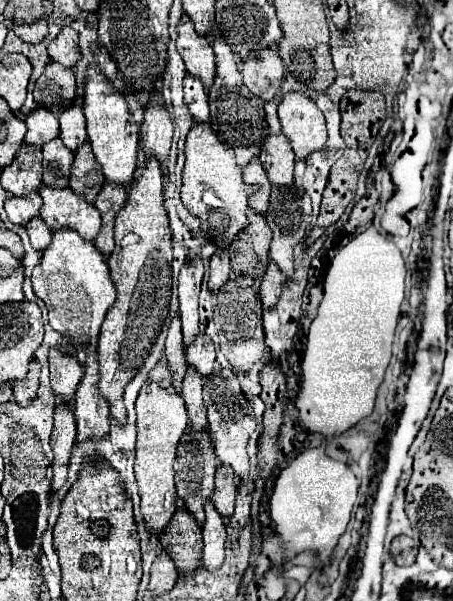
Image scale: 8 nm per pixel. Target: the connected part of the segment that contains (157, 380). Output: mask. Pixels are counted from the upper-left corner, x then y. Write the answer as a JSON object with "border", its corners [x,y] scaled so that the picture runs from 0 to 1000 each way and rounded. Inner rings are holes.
{"border":[[[351,599],[316,636],[302,669],[302,759],[298,759],[298,792],[311,819],[311,855],[333,885],[355,885],[373,862],[386,855],[386,805],[382,805],[382,769],[386,749],[400,722],[413,712],[413,686],[404,662],[386,652],[377,639],[377,622],[369,599]]]}

